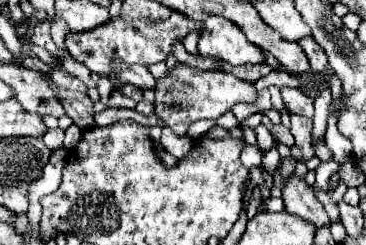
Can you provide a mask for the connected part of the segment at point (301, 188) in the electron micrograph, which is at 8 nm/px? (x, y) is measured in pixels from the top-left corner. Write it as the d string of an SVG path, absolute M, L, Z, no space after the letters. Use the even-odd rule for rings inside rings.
M297 175L287 177L283 185L283 201L285 201L287 213L293 213L301 219L315 223L317 229L321 229L323 225L329 225L329 215L325 207L315 199L313 189L305 183L305 179Z

